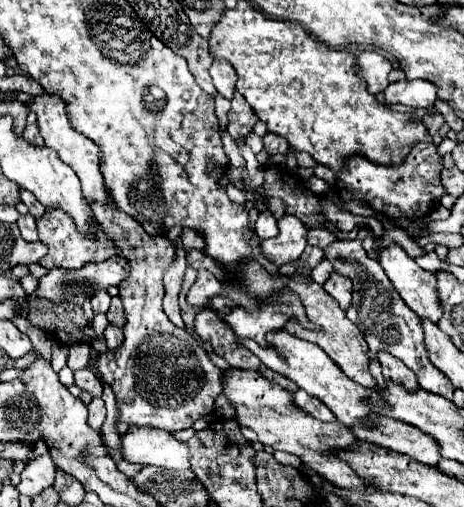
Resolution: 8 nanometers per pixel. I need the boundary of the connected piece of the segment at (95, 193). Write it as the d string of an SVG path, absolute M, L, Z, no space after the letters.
M45 93L43 97L35 97L27 107L37 115L37 123L39 123L41 135L45 139L45 145L55 149L57 155L61 157L61 161L65 161L67 165L75 167L75 173L77 173L77 177L81 181L81 187L83 187L83 199L87 203L111 203L111 199L107 195L107 189L105 189L105 183L103 183L103 175L99 171L97 145L93 145L93 141L87 139L85 135L81 135L81 133L71 129L65 101L55 97L55 95L47 95Z

